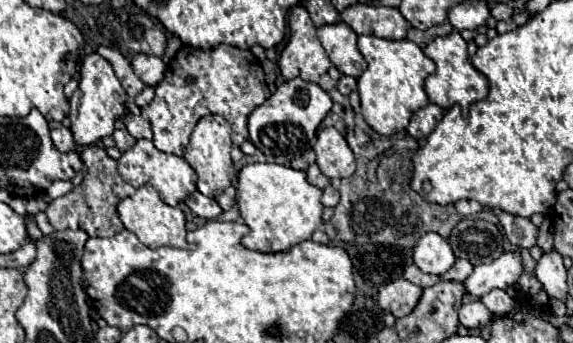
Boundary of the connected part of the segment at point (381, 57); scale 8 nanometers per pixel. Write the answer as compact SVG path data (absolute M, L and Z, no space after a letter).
M362 35L357 39L357 46L368 63L366 71L358 77L362 117L378 135L394 135L408 127L414 111L428 105L424 79L436 71L436 65L416 43L408 39L390 41L374 35Z

